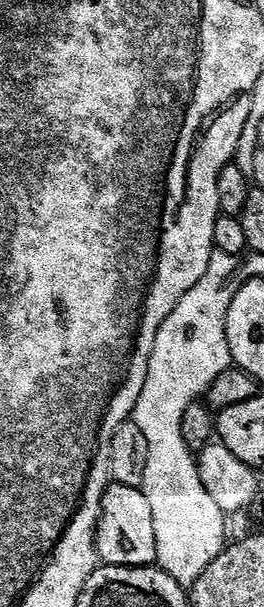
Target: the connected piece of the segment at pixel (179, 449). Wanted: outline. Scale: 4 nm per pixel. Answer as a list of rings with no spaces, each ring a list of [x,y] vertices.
[[[215,250],[208,262],[208,270],[204,270],[204,278],[178,300],[176,310],[168,314],[164,326],[160,326],[160,334],[156,334],[156,346],[152,346],[152,358],[148,362],[148,378],[144,378],[144,390],[140,390],[140,398],[134,407],[132,419],[148,441],[148,467],[144,469],[142,493],[152,505],[152,522],[156,522],[156,554],[157,567],[163,568],[169,576],[176,578],[183,586],[189,586],[212,566],[212,562],[228,543],[226,537],[227,513],[216,506],[208,490],[204,490],[204,482],[200,482],[200,470],[195,453],[185,444],[181,436],[181,422],[184,412],[195,403],[232,366],[230,351],[228,350],[228,334],[226,333],[226,319],[228,310],[232,306],[232,298],[236,291],[236,284],[230,279],[238,272],[239,257],[224,254]]]

